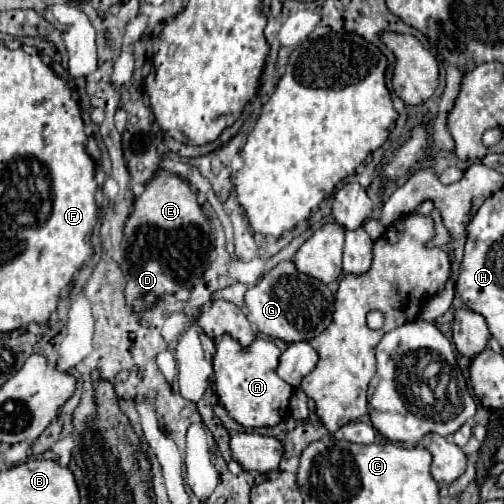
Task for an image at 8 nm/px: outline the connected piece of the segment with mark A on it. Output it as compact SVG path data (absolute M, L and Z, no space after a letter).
M222 336L216 342L216 354L212 360L214 388L220 404L244 428L276 426L288 416L288 402L294 394L294 388L276 374L280 354L282 352L274 342L262 338L256 338L248 348L242 348L230 336Z

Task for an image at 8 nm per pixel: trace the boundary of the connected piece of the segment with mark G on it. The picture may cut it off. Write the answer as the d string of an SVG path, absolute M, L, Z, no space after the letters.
M280 262L276 268L266 272L258 284L246 292L246 308L250 324L272 338L280 338L288 344L306 340L324 332L332 322L334 314L334 296L326 284L320 280L298 272L294 262Z

